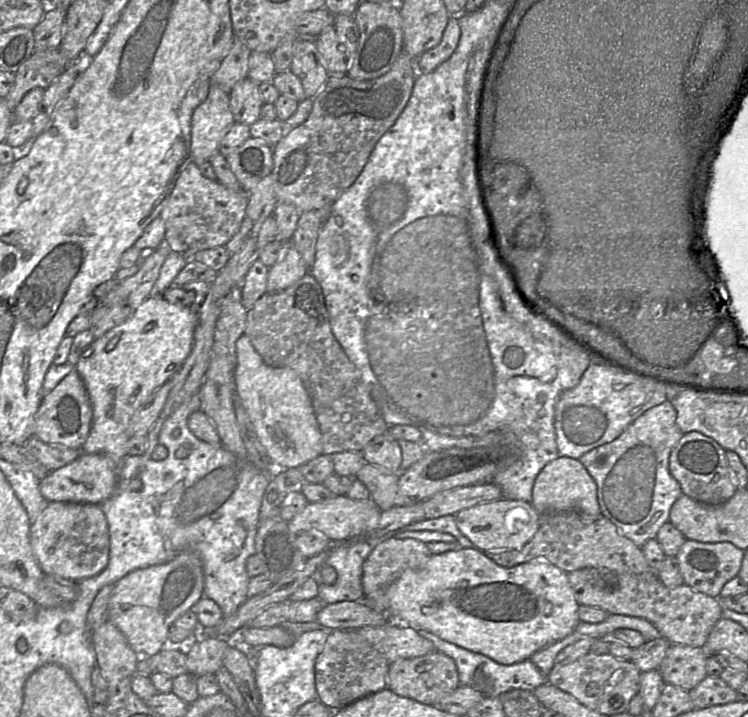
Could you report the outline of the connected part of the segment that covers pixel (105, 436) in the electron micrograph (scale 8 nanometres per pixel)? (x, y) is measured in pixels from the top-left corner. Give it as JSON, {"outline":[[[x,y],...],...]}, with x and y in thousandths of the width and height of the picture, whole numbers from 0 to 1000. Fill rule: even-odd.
{"outline":[[[201,413],[189,423],[176,441],[127,473],[108,494],[102,516],[108,526],[123,566],[123,591],[119,607],[110,621],[110,633],[92,647],[70,656],[53,669],[56,692],[66,700],[135,703],[152,689],[160,665],[164,642],[170,637],[174,612],[170,597],[180,573],[211,541],[218,538],[243,510],[253,497],[265,437],[259,430],[226,423],[217,413]]]}

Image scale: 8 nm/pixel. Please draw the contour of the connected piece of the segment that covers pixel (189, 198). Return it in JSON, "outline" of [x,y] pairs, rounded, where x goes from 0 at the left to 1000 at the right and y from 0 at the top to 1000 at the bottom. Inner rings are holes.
{"outline":[[[254,226],[239,244],[213,303],[225,317],[234,318],[254,351],[302,342],[320,322],[328,304],[333,268],[311,266],[293,252],[283,252],[267,240],[266,232]]]}

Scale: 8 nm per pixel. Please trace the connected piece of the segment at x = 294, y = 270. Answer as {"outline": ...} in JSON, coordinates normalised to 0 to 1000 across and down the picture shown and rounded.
{"outline":[[[390,338],[381,339],[376,361],[360,374],[357,407],[369,409],[392,397],[413,381],[402,356]]]}

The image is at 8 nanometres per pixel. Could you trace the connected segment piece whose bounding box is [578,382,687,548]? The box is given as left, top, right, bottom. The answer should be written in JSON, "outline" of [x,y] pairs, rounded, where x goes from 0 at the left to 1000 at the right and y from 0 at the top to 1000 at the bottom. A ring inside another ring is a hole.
{"outline":[[[889,536],[890,559],[861,575],[820,615],[773,640],[797,674],[802,715],[854,764],[868,752],[877,752],[882,735],[894,727],[898,704],[912,689],[908,672],[894,657],[896,632],[914,607],[904,591],[904,572],[896,559],[918,538]]]}

